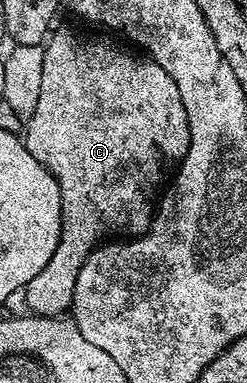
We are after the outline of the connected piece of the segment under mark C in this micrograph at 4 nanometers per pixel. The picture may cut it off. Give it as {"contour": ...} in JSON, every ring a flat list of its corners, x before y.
{"contour":[[57,26,49,34,43,44,42,89,38,96,38,106,34,108,34,117,27,119,22,132,26,149,30,149,34,161,41,163,54,177,54,181,58,181,58,189,60,190,60,236,58,237,58,245,54,249,54,257,50,257,50,261,46,261,46,269,42,269,42,273,38,273,38,277,34,277,34,281,25,285,22,298,24,298,25,305,28,306,25,308,31,314,57,317,63,316,71,308,74,301,74,285,78,285,78,273,90,252,101,246,109,236,139,237,148,232,152,224,154,204,158,199,156,186,160,182,163,184,175,172,180,160,186,157,190,145,190,121,186,117,186,109,182,106,182,97,178,93,178,85,174,85,170,73,166,73,166,69,162,69,162,65,158,65,151,57,145,57,143,54,131,55,130,52,123,51,122,48,115,47,112,43,103,43,100,39,87,39,86,36,79,35,78,32,71,31,68,27,59,27]]}

